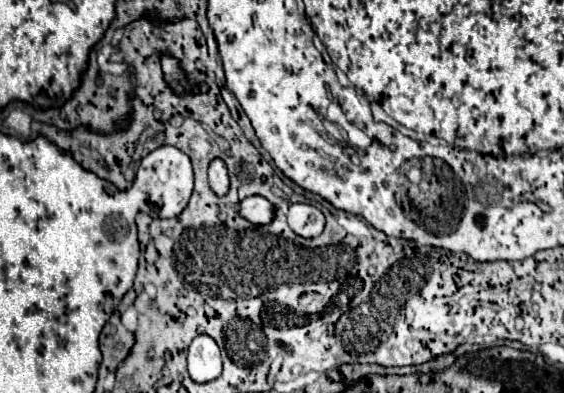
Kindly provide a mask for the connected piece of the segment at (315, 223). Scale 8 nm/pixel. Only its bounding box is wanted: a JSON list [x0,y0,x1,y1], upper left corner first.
[289,205,323,237]

